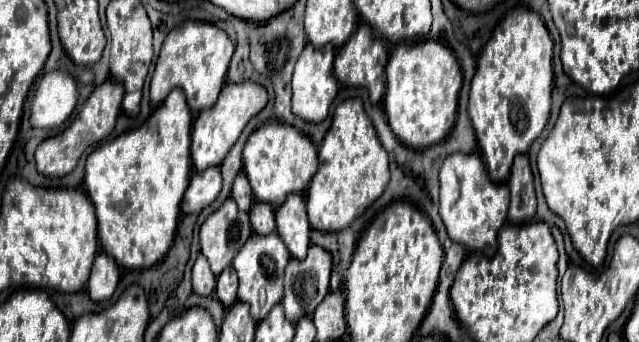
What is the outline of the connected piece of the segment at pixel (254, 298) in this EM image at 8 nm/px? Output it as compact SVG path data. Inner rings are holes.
M278 232L260 236L260 234L252 234L248 238L248 242L238 250L232 266L238 272L238 300L250 304L250 314L256 322L260 322L264 318L264 314L268 314L268 310L280 302L282 298L282 284L284 284L284 266L288 264L288 250L282 242L282 238L278 236Z

